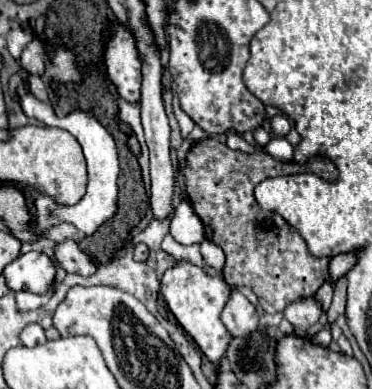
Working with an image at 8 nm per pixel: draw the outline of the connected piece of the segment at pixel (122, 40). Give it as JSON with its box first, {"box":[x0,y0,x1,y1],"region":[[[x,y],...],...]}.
{"box":[105,23,141,103],"region":[[[121,23],[113,25],[113,37],[105,47],[105,67],[119,95],[129,103],[137,103],[141,95],[141,61],[133,35]]]}

